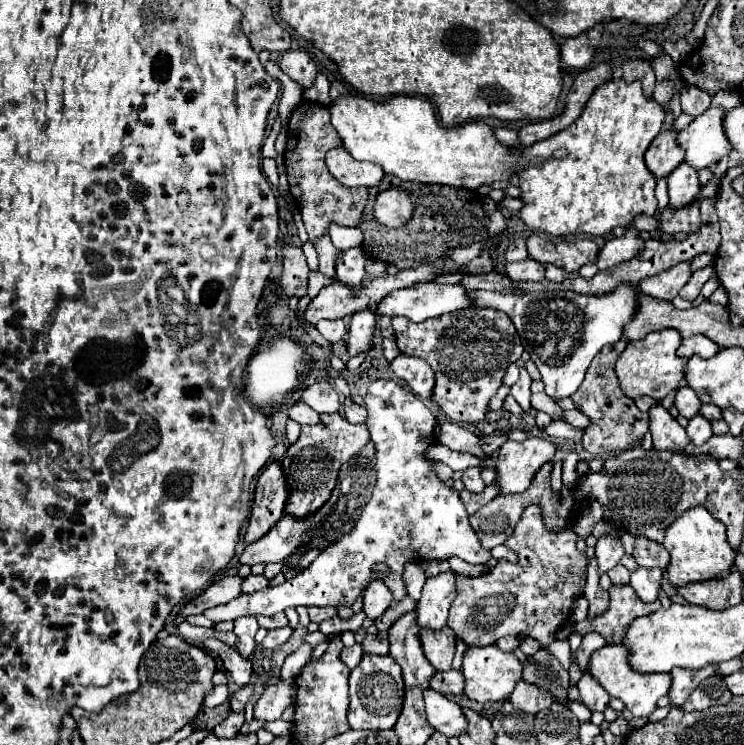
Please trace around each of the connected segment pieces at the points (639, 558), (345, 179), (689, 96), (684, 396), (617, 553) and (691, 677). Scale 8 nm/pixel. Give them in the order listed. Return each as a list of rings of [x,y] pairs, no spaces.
[[[637,537],[635,539],[633,557],[635,557],[637,565],[641,565],[641,567],[665,569],[667,563],[669,563],[669,553],[665,551],[665,547],[657,541],[647,539],[647,537]]]
[[[335,147],[327,153],[325,163],[339,183],[347,187],[375,187],[383,179],[383,169],[373,163],[355,161],[345,147]]]
[[[685,85],[681,89],[681,107],[683,107],[683,113],[689,113],[689,115],[701,115],[709,105],[711,105],[711,95],[705,93],[703,89],[697,89],[693,85]]]
[[[681,387],[675,395],[675,407],[679,411],[679,415],[683,415],[685,419],[687,417],[693,417],[699,413],[699,407],[701,407],[701,401],[697,401],[697,395],[691,387]]]
[[[611,535],[599,537],[597,547],[595,547],[595,555],[597,555],[597,561],[599,561],[599,571],[607,573],[609,569],[613,569],[621,561],[623,553],[625,553],[625,549],[623,549],[621,539],[611,537]]]
[[[705,665],[703,669],[673,669],[671,671],[673,685],[669,691],[671,703],[681,705],[703,679],[717,675],[717,669],[719,665]]]

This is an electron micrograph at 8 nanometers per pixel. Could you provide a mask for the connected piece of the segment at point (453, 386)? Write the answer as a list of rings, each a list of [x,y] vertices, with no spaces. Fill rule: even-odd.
[[[469,307],[423,323],[413,323],[407,317],[393,317],[391,323],[395,329],[395,343],[401,353],[419,357],[433,369],[433,401],[441,411],[455,423],[485,421],[489,401],[501,387],[507,367],[523,353],[521,339],[517,337],[511,319],[491,307]]]

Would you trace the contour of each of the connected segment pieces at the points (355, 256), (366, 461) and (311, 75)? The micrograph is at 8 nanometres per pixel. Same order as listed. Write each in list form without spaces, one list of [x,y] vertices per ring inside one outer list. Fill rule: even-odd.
[[[353,247],[349,251],[345,251],[339,259],[337,259],[337,281],[349,287],[361,287],[361,281],[365,277],[365,263],[367,263],[367,255],[361,247]]]
[[[369,441],[361,449],[361,453],[357,453],[353,457],[353,461],[349,461],[341,467],[337,489],[333,489],[331,499],[315,515],[311,515],[303,521],[293,519],[293,517],[283,517],[281,521],[277,521],[277,525],[273,525],[269,529],[269,533],[265,533],[265,537],[261,537],[255,543],[249,543],[245,547],[243,555],[239,557],[239,563],[241,565],[279,563],[279,561],[287,559],[289,555],[293,555],[301,543],[307,543],[309,547],[329,547],[329,545],[333,545],[333,541],[337,541],[339,537],[349,533],[351,527],[355,525],[355,521],[361,517],[361,509],[369,501],[373,485],[375,485],[375,447]]]
[[[287,51],[281,61],[279,67],[283,69],[283,73],[287,73],[293,81],[297,81],[301,87],[309,89],[315,83],[317,77],[317,67],[313,63],[313,59],[305,53],[305,51]]]

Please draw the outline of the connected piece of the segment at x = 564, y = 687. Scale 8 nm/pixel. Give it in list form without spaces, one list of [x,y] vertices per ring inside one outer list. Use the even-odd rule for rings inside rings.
[[[539,649],[527,657],[523,663],[523,679],[551,693],[557,703],[569,703],[569,673],[549,649]]]

